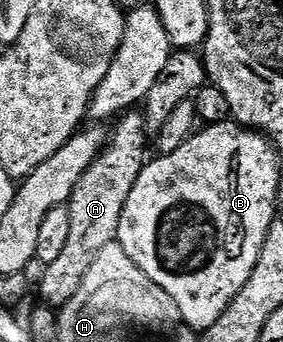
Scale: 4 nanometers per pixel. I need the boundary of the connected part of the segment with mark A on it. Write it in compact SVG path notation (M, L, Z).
M128 110L122 113L114 121L113 127L115 127L115 132L113 128L107 145L103 148L103 153L96 158L93 166L89 166L89 170L85 170L85 174L71 192L71 199L65 205L71 219L69 242L65 242L65 250L61 250L57 262L46 265L42 269L43 277L39 280L38 299L44 305L56 310L61 309L73 298L97 253L105 245L116 243L121 210L125 210L129 190L133 190L143 165L148 159L147 139L149 136L147 122L143 119L142 111Z

